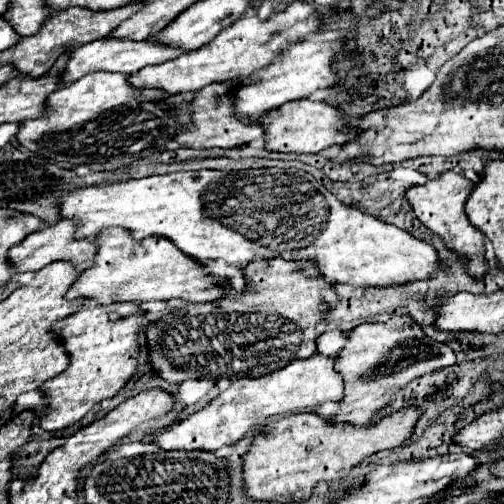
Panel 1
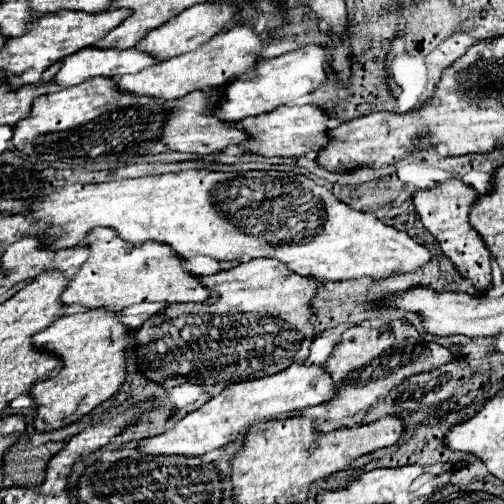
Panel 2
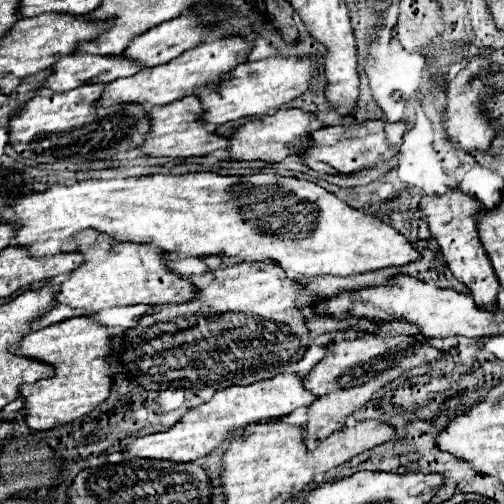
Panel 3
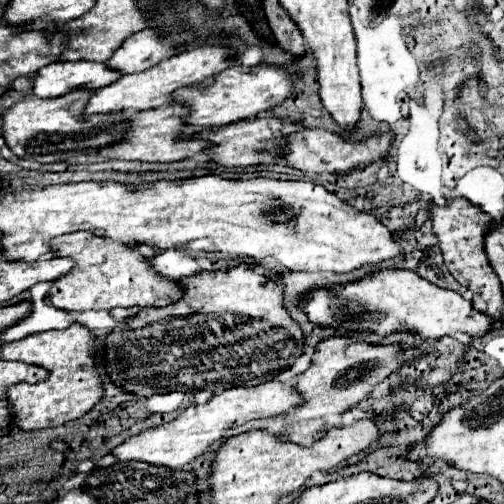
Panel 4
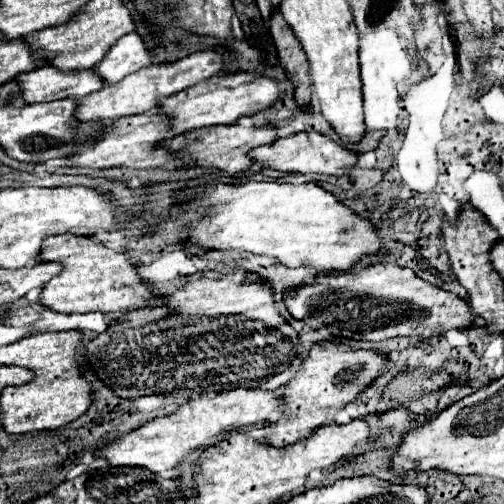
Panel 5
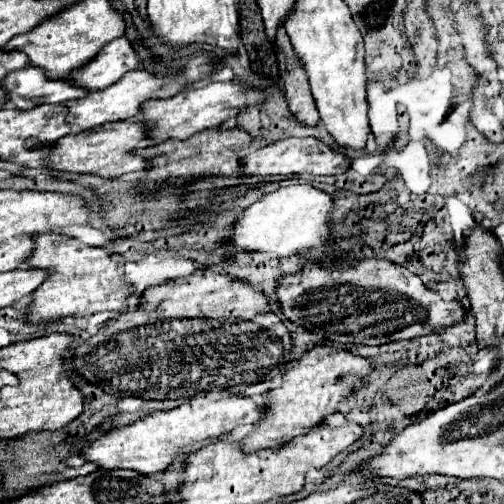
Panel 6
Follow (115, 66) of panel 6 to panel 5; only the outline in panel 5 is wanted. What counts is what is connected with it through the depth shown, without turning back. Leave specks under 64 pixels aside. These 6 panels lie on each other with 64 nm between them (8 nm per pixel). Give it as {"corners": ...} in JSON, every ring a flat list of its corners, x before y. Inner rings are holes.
{"corners":[[132,32,120,38,94,68,104,84,116,84,120,78,148,64,152,64,152,52,146,48,142,38]]}

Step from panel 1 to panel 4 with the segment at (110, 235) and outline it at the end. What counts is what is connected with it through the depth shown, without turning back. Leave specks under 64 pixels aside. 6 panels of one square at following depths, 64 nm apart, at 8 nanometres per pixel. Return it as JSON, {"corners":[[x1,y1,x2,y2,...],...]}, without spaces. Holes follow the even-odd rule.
{"corners":[[74,232,68,236,58,236,50,242,50,252,74,260,70,272,54,280,52,288,46,294,54,308,68,312,84,312,130,306,168,306,180,300,180,288,176,288,176,282,158,276,152,268,152,262,142,258,138,250,120,244,108,246,102,238,94,236,92,232]]}

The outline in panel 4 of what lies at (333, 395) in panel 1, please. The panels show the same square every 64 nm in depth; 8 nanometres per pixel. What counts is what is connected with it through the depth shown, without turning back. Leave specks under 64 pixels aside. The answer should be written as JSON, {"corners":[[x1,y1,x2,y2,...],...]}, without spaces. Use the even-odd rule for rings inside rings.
{"corners":[[270,380,254,388,228,388,216,394,206,404,192,404,176,420,168,424,148,428,138,436,130,436,128,440,124,440,120,446,112,450,112,456,120,462,138,460,152,466,164,466,168,470,176,470,190,464,196,456,204,454,210,444,222,438,222,432,230,428,238,428,250,420,268,418,268,416,286,416,296,406,300,406,300,396,296,396,292,388,286,388,278,380]]}

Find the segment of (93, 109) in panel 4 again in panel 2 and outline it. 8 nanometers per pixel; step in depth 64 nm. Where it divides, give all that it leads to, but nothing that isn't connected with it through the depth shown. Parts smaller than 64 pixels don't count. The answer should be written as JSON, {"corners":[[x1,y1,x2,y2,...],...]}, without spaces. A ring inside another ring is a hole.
{"corners":[[234,26,232,30,224,34,216,34,212,40,202,44,202,48,182,54,178,58,166,60,152,64,144,68,138,74,132,76,120,76,116,80,116,88,120,92,136,94,136,96,152,96,156,100,176,100,182,98,194,90,210,90,210,88,220,88,232,80,232,76,240,76,240,72,248,72,252,64,258,60,258,52,270,44,272,40,264,42,254,28,250,26]]}

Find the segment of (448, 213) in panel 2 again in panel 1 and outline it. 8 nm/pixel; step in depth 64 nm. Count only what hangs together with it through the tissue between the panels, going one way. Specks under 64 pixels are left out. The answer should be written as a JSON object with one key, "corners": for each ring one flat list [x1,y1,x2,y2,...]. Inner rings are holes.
{"corners":[[444,172,440,178,430,180,424,186,414,186,406,192,410,206,414,208,416,218,434,234,438,234,448,250,454,250,458,256,464,256,466,262,466,272,472,278,484,278,488,272,488,264,484,258,484,236,470,224,466,212,464,212,464,204,472,192,474,184,464,178,462,174,456,172]]}

